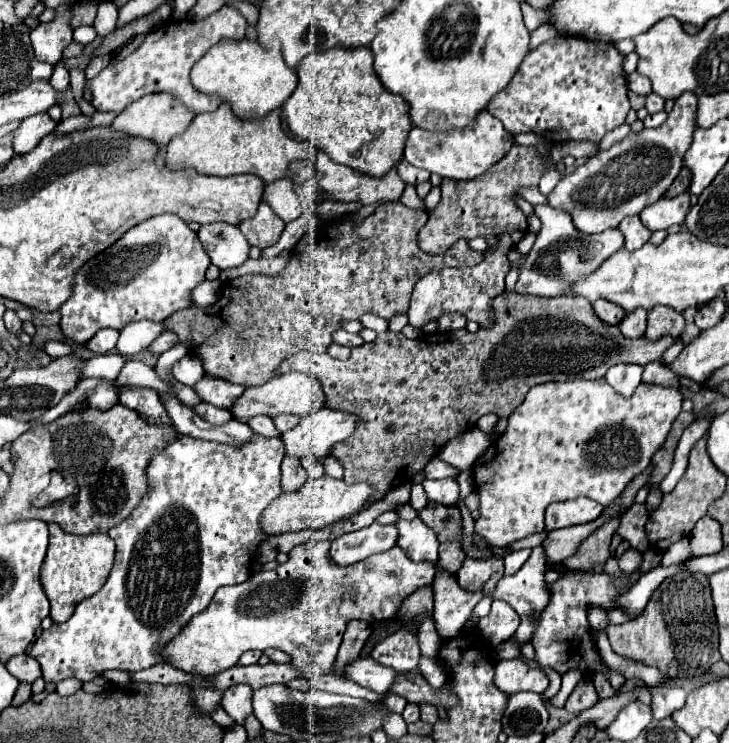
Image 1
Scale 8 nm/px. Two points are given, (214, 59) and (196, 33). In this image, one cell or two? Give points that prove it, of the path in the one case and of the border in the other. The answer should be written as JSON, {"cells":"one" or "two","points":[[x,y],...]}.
{"cells":"two","points":[[202,57],[212,47],[219,45],[222,41],[236,40],[237,42],[242,42],[242,39],[246,38]]}

